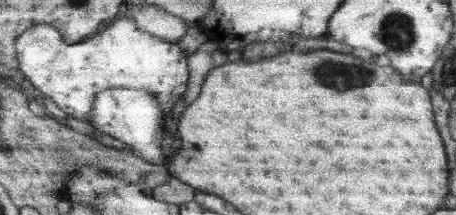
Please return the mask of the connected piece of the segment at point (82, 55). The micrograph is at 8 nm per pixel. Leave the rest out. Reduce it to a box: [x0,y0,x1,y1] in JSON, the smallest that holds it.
[18,18,188,120]

